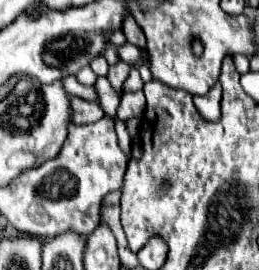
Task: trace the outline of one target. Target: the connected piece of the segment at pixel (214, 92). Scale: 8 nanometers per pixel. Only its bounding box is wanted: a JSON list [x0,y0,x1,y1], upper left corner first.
[193,82,221,122]

